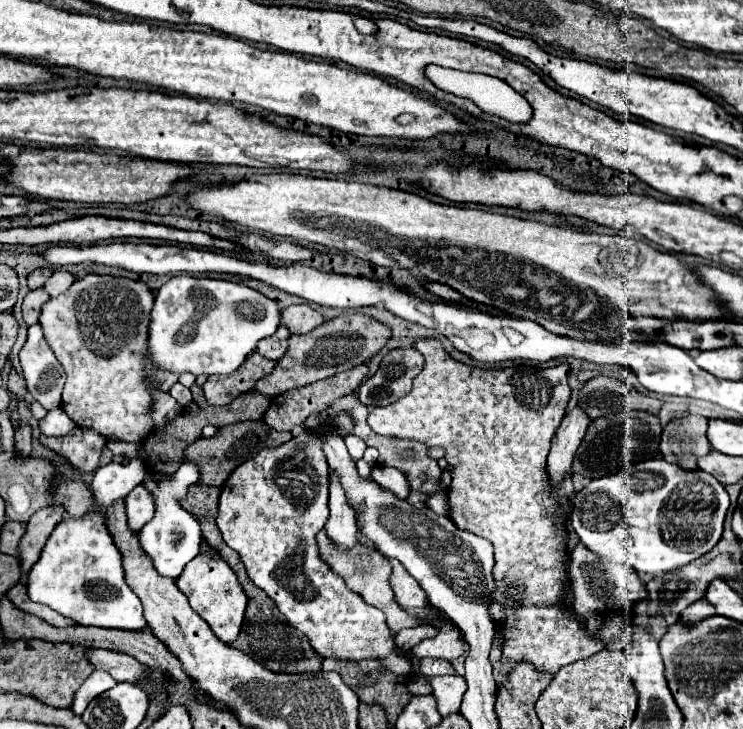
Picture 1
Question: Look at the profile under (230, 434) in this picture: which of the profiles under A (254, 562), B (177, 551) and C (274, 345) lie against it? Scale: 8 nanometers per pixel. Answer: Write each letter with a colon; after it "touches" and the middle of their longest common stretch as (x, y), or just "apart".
A: touches (255, 455)
B: touches (197, 466)
C: apart

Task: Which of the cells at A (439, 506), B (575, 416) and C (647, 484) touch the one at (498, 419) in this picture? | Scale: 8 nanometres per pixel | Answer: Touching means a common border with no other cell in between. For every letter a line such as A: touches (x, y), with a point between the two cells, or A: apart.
A: touches (447, 502)
B: touches (548, 454)
C: touches (569, 515)

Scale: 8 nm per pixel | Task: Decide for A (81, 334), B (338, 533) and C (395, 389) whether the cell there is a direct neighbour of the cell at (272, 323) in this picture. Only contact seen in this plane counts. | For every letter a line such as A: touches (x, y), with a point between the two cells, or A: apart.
A: touches (147, 343)
B: apart
C: apart

